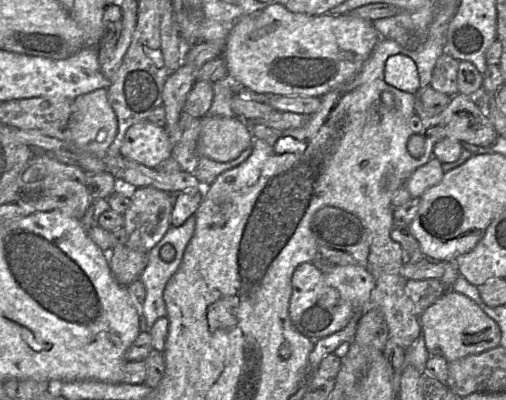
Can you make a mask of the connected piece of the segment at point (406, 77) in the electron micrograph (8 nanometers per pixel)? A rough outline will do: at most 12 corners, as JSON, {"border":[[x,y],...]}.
{"border":[[403,54],[389,57],[385,81],[399,90],[416,89],[416,63]]}

